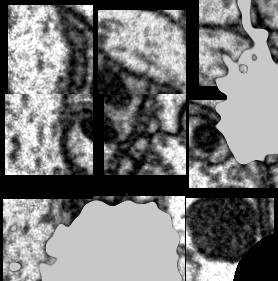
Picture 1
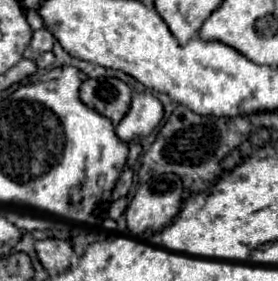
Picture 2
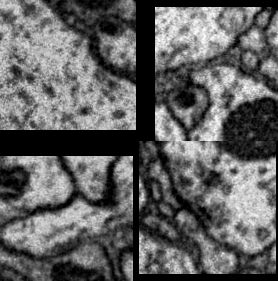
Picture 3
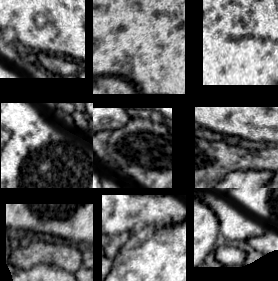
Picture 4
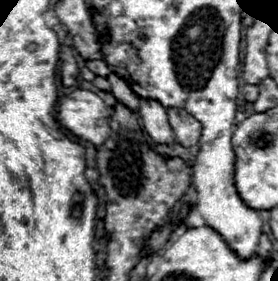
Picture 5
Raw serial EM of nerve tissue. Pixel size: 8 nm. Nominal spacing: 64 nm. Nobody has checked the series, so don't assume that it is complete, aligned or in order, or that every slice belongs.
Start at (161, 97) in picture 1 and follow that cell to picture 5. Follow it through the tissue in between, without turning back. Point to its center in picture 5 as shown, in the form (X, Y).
(154, 115)

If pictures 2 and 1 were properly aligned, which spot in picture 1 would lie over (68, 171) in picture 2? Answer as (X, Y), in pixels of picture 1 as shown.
(177, 211)

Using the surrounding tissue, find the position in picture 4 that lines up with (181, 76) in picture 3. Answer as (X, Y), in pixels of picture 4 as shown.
(161, 204)

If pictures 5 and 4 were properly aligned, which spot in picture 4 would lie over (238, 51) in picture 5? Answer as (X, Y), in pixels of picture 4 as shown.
(55, 232)

